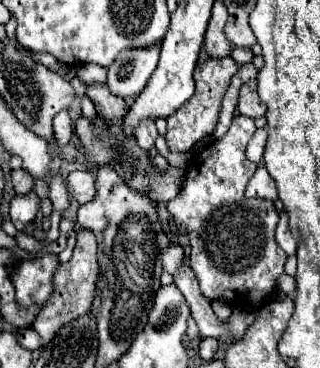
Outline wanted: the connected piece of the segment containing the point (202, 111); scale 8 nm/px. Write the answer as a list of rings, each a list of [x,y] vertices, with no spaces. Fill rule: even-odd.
[[[208,59],[206,63],[196,65],[196,71],[194,71],[196,73],[194,75],[196,93],[192,95],[192,99],[188,103],[184,103],[184,107],[180,107],[180,111],[170,115],[170,119],[168,119],[166,143],[168,143],[170,151],[190,151],[202,137],[212,135],[212,131],[216,129],[216,123],[218,123],[218,113],[222,107],[224,93],[236,71],[238,71],[238,65],[232,59]]]

